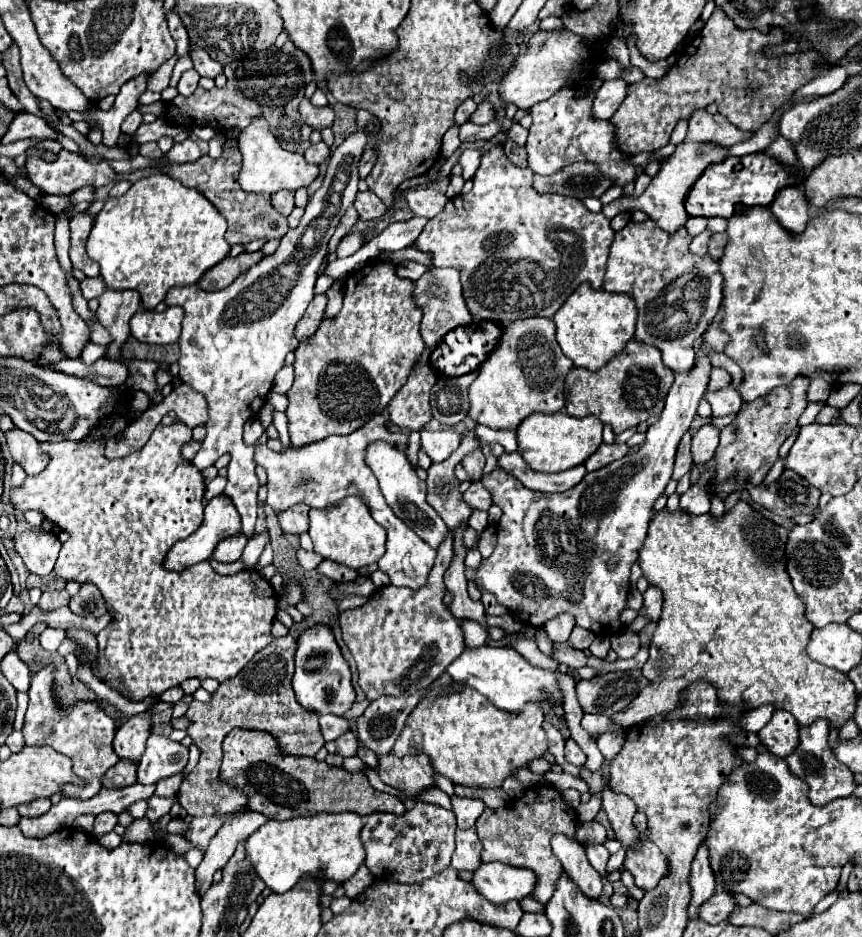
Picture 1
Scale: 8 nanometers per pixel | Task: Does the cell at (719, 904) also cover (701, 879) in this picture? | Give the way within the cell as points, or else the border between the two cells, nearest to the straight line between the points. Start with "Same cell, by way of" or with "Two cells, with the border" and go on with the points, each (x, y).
Two cells, with the border (698, 918), (700, 907), (703, 906), (705, 902), (708, 902), (715, 895), (715, 892), (717, 892), (718, 889)

